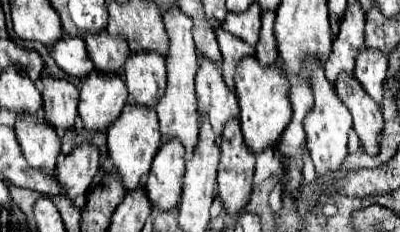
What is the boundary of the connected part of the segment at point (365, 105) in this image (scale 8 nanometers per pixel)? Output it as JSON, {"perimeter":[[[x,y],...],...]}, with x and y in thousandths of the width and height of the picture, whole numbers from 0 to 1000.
{"perimeter":[[[848,332],[843,341],[843,409],[883,496],[883,556],[898,591],[908,651],[928,677],[948,659],[948,591],[958,556],[958,504],[943,453],[913,418],[903,366],[893,366],[888,332]]]}

